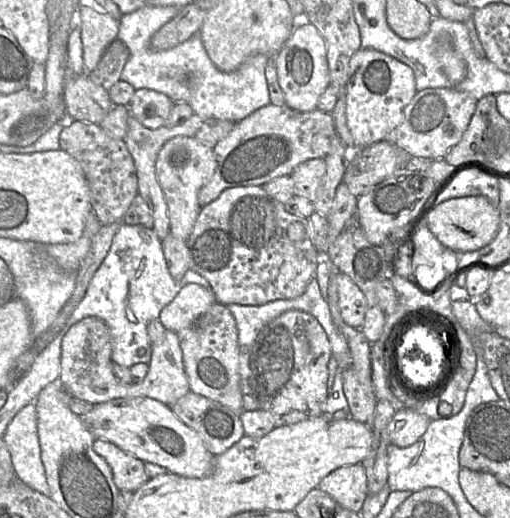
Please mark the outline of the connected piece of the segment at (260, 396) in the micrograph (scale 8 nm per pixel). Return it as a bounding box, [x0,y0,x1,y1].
[250,310,331,425]

